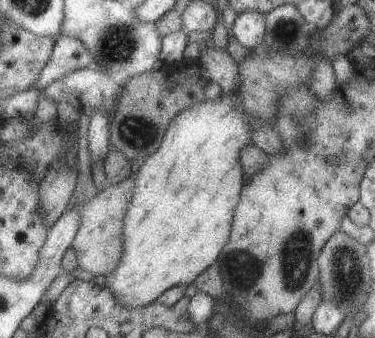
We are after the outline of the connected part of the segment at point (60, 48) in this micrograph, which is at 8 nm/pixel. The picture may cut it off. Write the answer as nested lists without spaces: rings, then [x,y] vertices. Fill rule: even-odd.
[[[60,35],[54,43],[47,65],[42,67],[33,87],[36,90],[43,89],[69,72],[88,68],[90,61],[92,61],[92,55],[86,51],[82,41]]]

